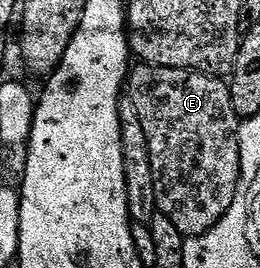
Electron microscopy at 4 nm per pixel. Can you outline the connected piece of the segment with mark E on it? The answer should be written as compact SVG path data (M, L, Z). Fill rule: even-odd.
M136 64L131 67L130 73L126 79L126 94L130 99L131 104L134 106L136 112L138 112L138 120L141 121L142 131L145 132L146 144L149 145L149 156L150 164L153 166L153 180L154 180L154 190L156 194L156 207L155 209L159 213L166 216L166 220L170 220L170 224L174 224L174 228L178 228L178 232L184 235L185 239L189 238L200 238L204 234L209 234L217 224L220 223L222 219L226 216L226 212L234 205L237 205L238 198L236 198L236 193L239 192L240 186L242 187L242 179L240 176L240 149L238 148L238 132L240 131L241 119L236 117L234 112L234 104L232 103L232 97L230 96L230 88L228 87L228 82L222 78L211 78L209 74L200 74L196 70L183 70L182 68L162 68L161 66L149 66L147 64Z

